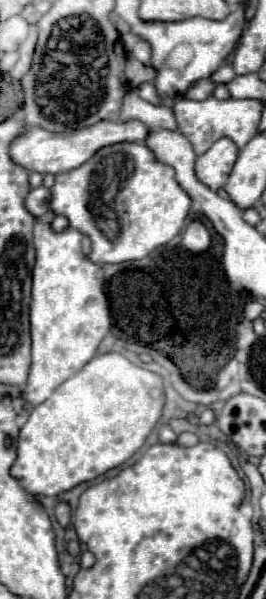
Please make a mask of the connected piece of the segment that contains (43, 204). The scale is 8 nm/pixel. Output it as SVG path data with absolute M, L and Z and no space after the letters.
M41 185L37 189L31 189L25 199L25 209L33 217L43 217L49 211L49 199L51 199L51 191L47 187Z

